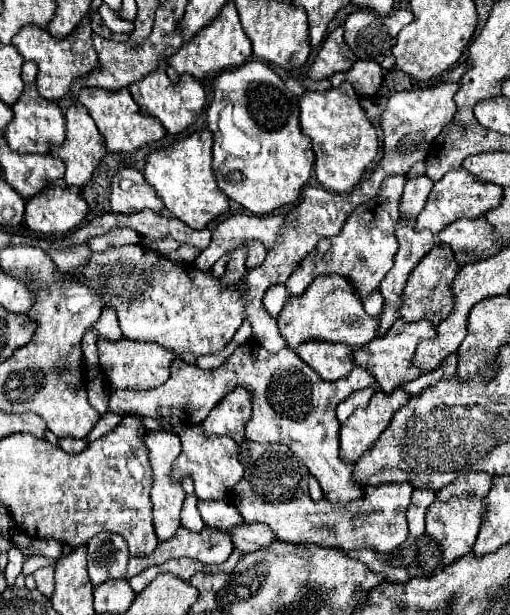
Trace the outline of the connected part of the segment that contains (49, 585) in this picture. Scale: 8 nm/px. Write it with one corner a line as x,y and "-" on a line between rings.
52,566
40,568
33,573
33,577
37,590
49,598
54,590
54,568

